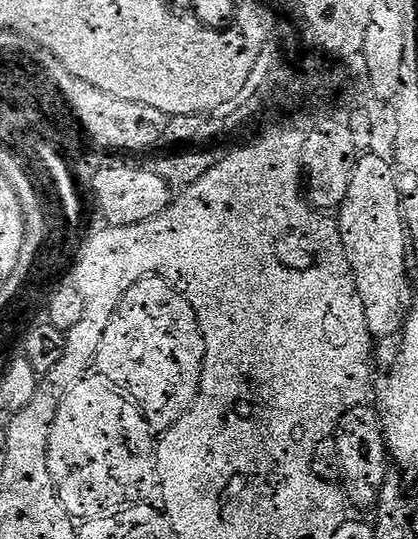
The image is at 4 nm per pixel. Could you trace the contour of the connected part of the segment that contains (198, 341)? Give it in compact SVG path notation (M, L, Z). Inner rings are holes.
M146 276L135 280L106 322L94 362L97 374L137 405L153 434L165 434L191 407L199 391L204 339L195 311L162 278Z

